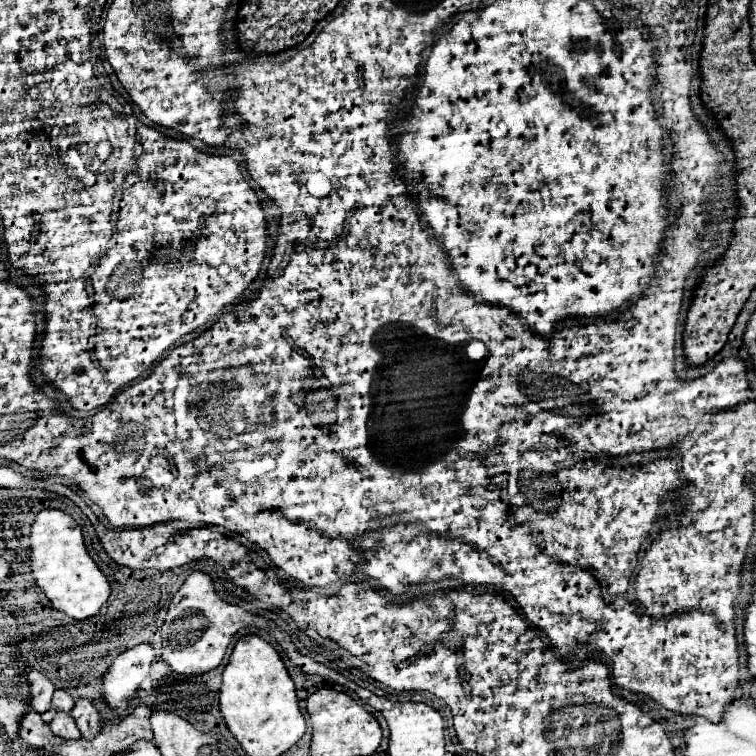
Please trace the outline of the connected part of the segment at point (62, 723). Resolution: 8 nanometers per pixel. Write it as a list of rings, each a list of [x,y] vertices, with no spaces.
[[[57,713],[53,717],[53,721],[49,723],[49,727],[51,727],[53,735],[63,737],[63,739],[79,739],[81,737],[81,733],[69,713]]]

